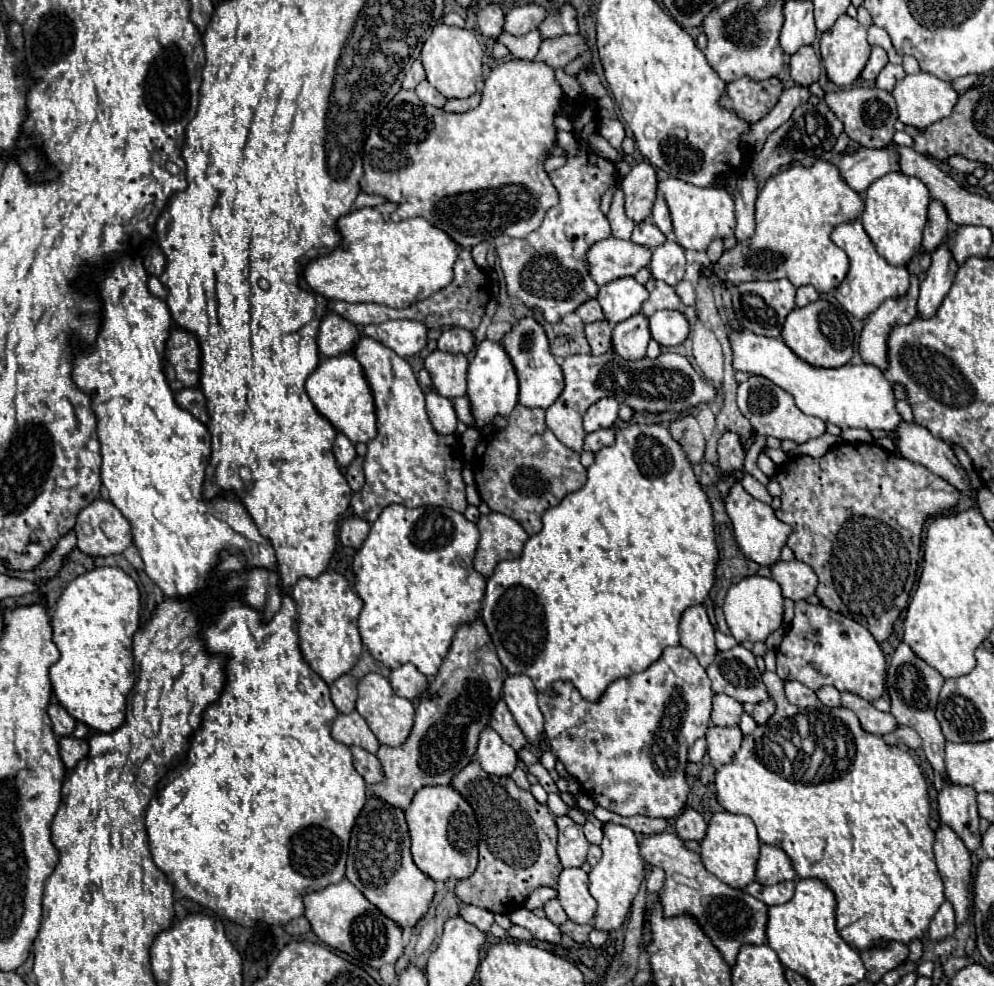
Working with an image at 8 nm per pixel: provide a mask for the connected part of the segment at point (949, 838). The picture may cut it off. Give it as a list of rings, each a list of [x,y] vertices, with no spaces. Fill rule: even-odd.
[[[944,823],[936,831],[936,843],[934,843],[934,855],[936,865],[940,871],[940,877],[944,881],[944,895],[952,903],[956,913],[956,923],[966,923],[972,901],[970,901],[970,881],[972,881],[972,859],[970,851],[966,851],[964,843],[946,827]]]

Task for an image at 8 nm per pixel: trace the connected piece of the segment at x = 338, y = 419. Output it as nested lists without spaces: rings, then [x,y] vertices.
[[[352,353],[326,357],[306,381],[306,391],[314,407],[352,443],[368,443],[376,437],[376,407],[362,365]]]

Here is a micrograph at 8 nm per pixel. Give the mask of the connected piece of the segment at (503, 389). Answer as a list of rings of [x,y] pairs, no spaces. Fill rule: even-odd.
[[[484,339],[478,349],[476,357],[468,367],[468,399],[472,405],[472,413],[476,417],[476,429],[482,429],[484,425],[490,425],[496,415],[508,417],[514,405],[518,403],[518,377],[516,369],[502,347],[500,341]]]

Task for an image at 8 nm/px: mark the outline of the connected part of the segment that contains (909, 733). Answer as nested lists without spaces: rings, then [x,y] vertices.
[[[898,727],[898,731],[888,733],[882,737],[890,747],[908,747],[908,749],[918,749],[922,745],[920,735],[912,727]]]

